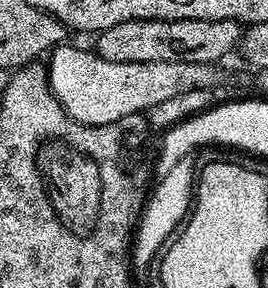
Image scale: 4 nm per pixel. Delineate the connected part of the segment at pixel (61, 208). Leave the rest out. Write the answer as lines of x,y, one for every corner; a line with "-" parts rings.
49,144
39,158
39,169
47,187
53,210
61,223
75,234
86,235
97,223
101,207
101,173
91,159
65,144

